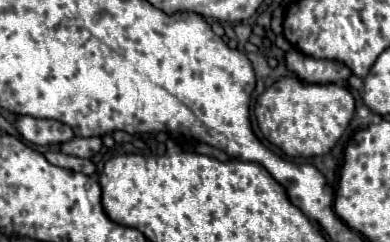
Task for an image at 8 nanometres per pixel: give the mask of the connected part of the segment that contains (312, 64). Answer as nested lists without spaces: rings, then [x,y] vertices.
[[[295,49],[286,52],[288,69],[306,83],[338,83],[352,75],[352,71],[334,59],[312,59]]]

